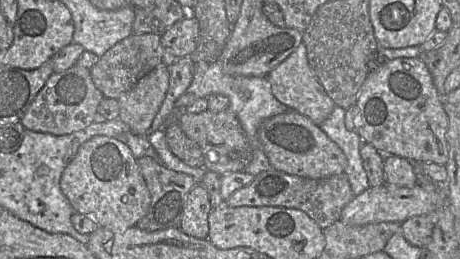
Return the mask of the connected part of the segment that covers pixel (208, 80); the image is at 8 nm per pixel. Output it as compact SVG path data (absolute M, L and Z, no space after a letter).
M220 59L214 63L200 61L196 65L194 64L193 80L187 91L176 100L175 106L188 107L196 100L201 98L207 99L212 94L221 94L229 99L230 109L237 115L241 127L253 150L252 161L244 172L256 176L263 171L272 169L260 142L258 128L263 120L286 113L291 109L280 103L274 97L267 77L231 76L223 71Z

